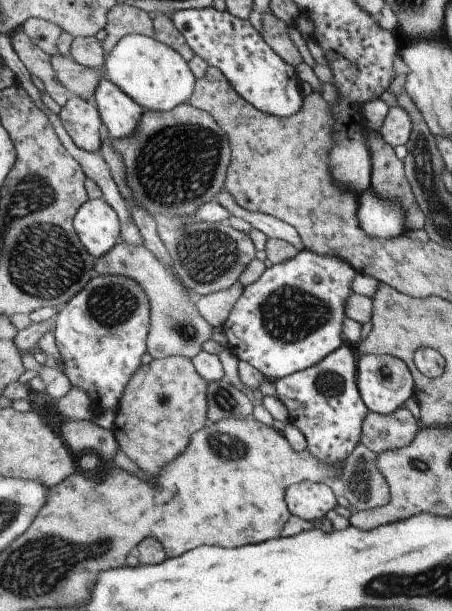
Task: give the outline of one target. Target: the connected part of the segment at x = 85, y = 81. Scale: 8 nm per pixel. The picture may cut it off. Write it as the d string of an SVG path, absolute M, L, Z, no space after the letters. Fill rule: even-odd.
M53 56L50 63L71 96L81 96L88 101L94 100L100 81L106 78L104 69L84 67L68 56Z

